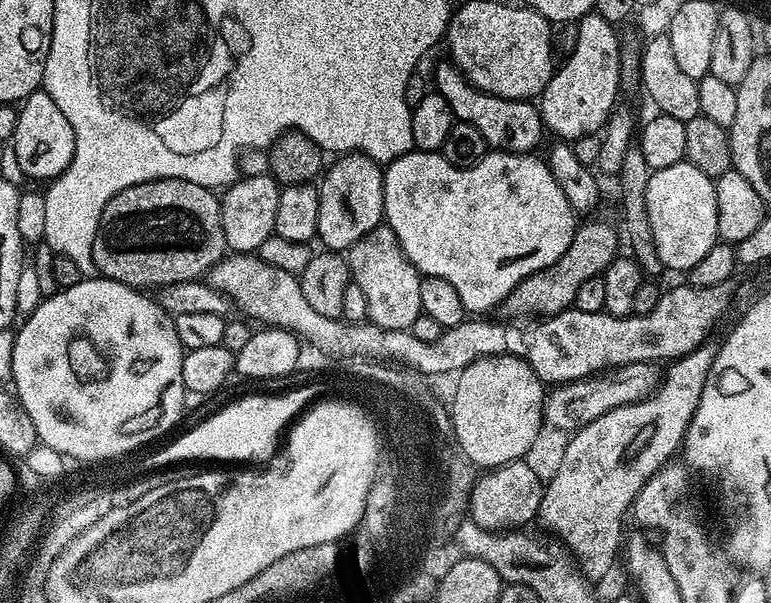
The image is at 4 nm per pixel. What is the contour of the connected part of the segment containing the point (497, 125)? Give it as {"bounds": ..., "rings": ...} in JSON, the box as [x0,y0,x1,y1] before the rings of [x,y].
{"bounds":[434,62,545,152],"rings":[[[451,62],[440,64],[436,68],[434,90],[450,102],[453,117],[470,122],[486,138],[489,149],[501,152],[527,152],[536,150],[540,144],[540,135],[545,135],[544,121],[540,118],[540,109],[527,100],[507,100],[468,83],[459,68]]]}

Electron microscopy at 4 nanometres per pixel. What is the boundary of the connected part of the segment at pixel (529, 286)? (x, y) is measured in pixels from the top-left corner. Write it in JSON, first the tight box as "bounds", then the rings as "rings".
{"bounds":[499,220,621,318],"rings":[[[588,220],[585,224],[583,221],[577,227],[566,254],[562,254],[558,262],[522,278],[522,282],[518,282],[518,286],[514,286],[514,290],[510,290],[508,297],[501,302],[499,315],[504,318],[539,318],[553,316],[556,312],[564,312],[573,307],[582,282],[586,282],[586,278],[601,275],[610,266],[610,262],[616,259],[616,247],[621,247],[621,244],[617,225],[615,228],[608,220]]]}

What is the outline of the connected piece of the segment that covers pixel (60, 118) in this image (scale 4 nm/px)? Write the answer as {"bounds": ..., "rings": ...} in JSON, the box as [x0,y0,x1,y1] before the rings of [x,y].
{"bounds":[10,90,74,182],"rings":[[[43,90],[31,92],[18,108],[18,126],[14,130],[10,145],[18,156],[25,177],[31,180],[51,182],[61,176],[74,158],[74,130],[66,122],[66,114],[58,110],[54,98]]]}

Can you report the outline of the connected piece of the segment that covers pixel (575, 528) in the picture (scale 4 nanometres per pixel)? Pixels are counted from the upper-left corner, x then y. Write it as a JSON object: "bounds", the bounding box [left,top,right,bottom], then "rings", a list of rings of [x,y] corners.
{"bounds":[539,342,716,582],"rings":[[[705,342],[699,348],[693,349],[692,352],[685,356],[679,356],[676,360],[671,361],[667,365],[666,371],[663,373],[660,383],[656,387],[656,391],[649,394],[633,404],[623,404],[614,410],[610,410],[606,414],[602,414],[598,418],[594,418],[594,422],[590,422],[586,426],[582,426],[576,432],[571,433],[568,437],[568,445],[566,446],[566,454],[562,454],[562,462],[558,465],[558,470],[554,474],[554,478],[546,481],[544,486],[544,497],[540,503],[539,523],[544,523],[546,527],[552,531],[551,535],[555,539],[567,544],[569,552],[576,557],[583,573],[588,577],[589,581],[597,582],[611,568],[617,567],[618,557],[622,552],[622,536],[620,540],[620,531],[624,528],[624,516],[629,515],[632,499],[636,497],[636,491],[649,480],[652,475],[660,469],[661,464],[669,463],[673,459],[672,456],[681,451],[684,443],[684,434],[690,426],[690,418],[694,418],[694,410],[698,406],[698,398],[702,398],[702,386],[706,386],[706,374],[710,374],[710,366],[716,357],[716,348],[711,343]]]}

